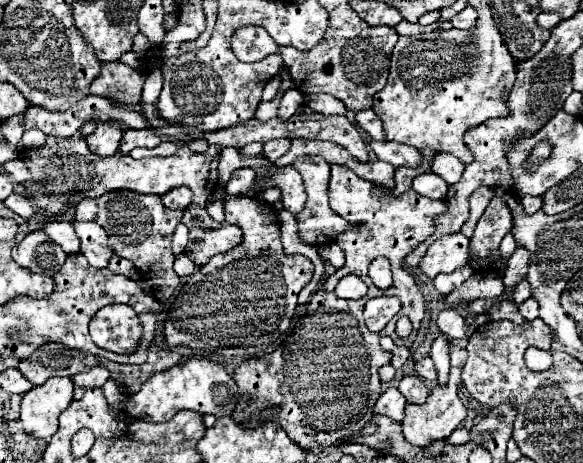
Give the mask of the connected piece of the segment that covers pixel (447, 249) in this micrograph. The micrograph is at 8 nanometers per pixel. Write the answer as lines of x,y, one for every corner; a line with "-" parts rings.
462,232
438,238
426,252
420,268
434,278
438,272
452,272
468,262
468,238

